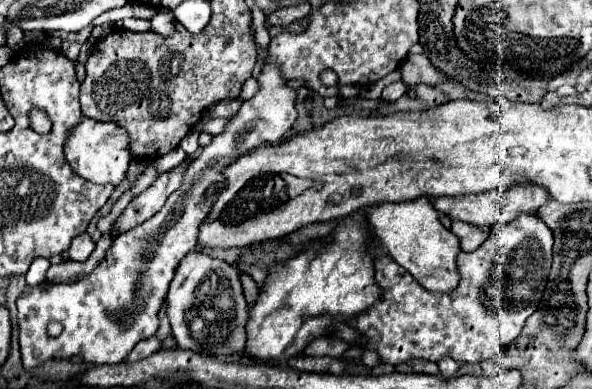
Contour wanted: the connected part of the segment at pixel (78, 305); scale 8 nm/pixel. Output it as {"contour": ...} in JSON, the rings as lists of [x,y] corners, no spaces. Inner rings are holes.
{"contour":[[[268,57],[264,59],[262,73],[258,75],[258,91],[252,99],[244,101],[234,117],[228,119],[224,131],[220,135],[214,135],[212,143],[200,151],[200,155],[188,165],[184,171],[182,185],[168,197],[164,207],[148,219],[148,223],[142,223],[140,227],[134,227],[132,231],[126,231],[124,235],[118,235],[104,255],[104,259],[94,267],[92,273],[88,273],[84,279],[74,283],[46,283],[42,289],[40,285],[26,287],[18,297],[18,331],[20,331],[20,355],[24,369],[32,369],[48,359],[70,359],[72,355],[78,355],[94,365],[104,363],[122,363],[134,349],[134,345],[142,339],[148,339],[156,335],[160,321],[158,311],[162,309],[170,281],[174,279],[176,265],[180,259],[196,249],[196,237],[200,231],[200,225],[208,217],[208,211],[212,211],[216,199],[208,199],[206,193],[216,187],[222,189],[226,183],[226,177],[222,175],[222,169],[226,169],[232,161],[240,159],[242,155],[248,155],[260,145],[274,145],[284,139],[284,135],[292,129],[294,121],[298,117],[296,111],[296,91],[288,87],[288,79],[280,71],[280,67],[272,65]],[[50,321],[60,321],[64,325],[64,331],[58,337],[48,337],[46,325]]]}

